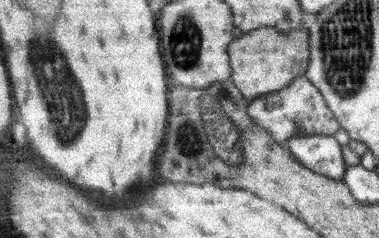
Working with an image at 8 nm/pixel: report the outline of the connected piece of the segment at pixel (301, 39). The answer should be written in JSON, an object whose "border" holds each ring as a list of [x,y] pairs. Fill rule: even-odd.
{"border":[[[265,26],[233,39],[228,50],[233,68],[232,82],[241,89],[243,97],[249,102],[255,101],[288,88],[298,77],[305,76],[311,56],[309,36],[307,28],[283,32],[274,26]]]}

